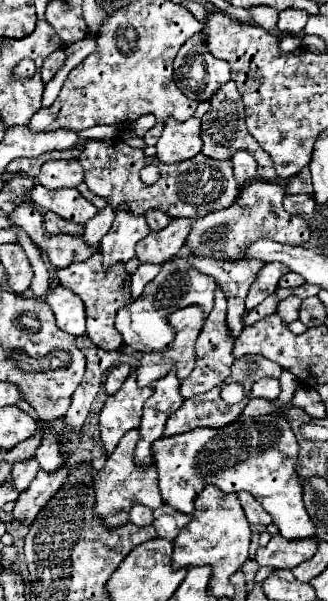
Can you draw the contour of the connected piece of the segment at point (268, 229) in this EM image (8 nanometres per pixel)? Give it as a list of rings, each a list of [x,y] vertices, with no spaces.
[[[251,180],[249,184],[241,184],[239,196],[231,204],[231,208],[211,212],[195,220],[185,242],[191,256],[211,256],[215,260],[239,260],[243,258],[247,244],[253,244],[255,240],[261,238],[269,238],[281,244],[295,244],[295,246],[309,242],[311,240],[309,222],[300,216],[285,212],[283,190],[285,190],[283,184],[261,182],[261,180]]]

